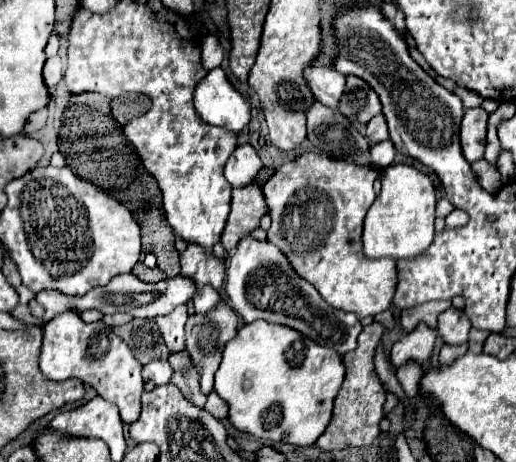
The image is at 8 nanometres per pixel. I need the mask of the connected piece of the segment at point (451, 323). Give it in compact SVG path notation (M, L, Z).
M450 307L438 317L438 335L446 345L462 345L468 341L470 321L464 313Z

